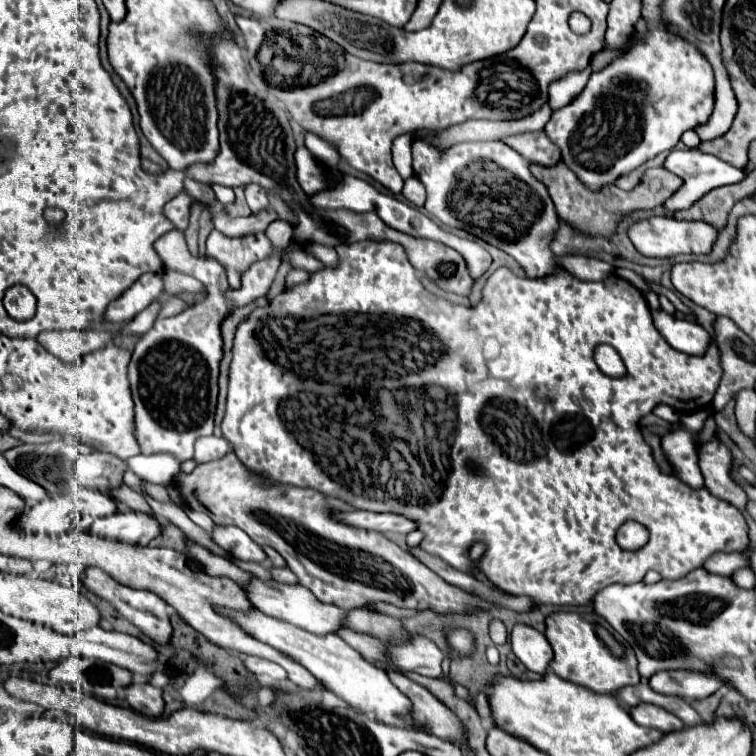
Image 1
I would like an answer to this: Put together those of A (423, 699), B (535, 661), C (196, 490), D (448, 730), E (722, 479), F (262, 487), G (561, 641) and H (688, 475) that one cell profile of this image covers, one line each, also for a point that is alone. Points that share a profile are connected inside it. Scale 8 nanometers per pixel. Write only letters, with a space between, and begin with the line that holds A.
A D
B
C F
E
G
H

